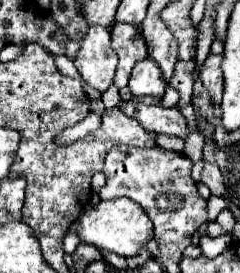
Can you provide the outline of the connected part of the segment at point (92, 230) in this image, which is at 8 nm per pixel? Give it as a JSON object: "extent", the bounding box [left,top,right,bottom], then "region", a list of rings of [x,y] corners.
{"extent":[79,197,153,257],"region":[[[127,197],[101,201],[97,207],[91,209],[91,213],[83,213],[79,223],[83,225],[83,231],[79,233],[79,239],[83,243],[95,245],[99,249],[109,249],[121,257],[139,255],[141,247],[145,247],[149,239],[153,239],[153,223],[149,221],[145,209]]]}

